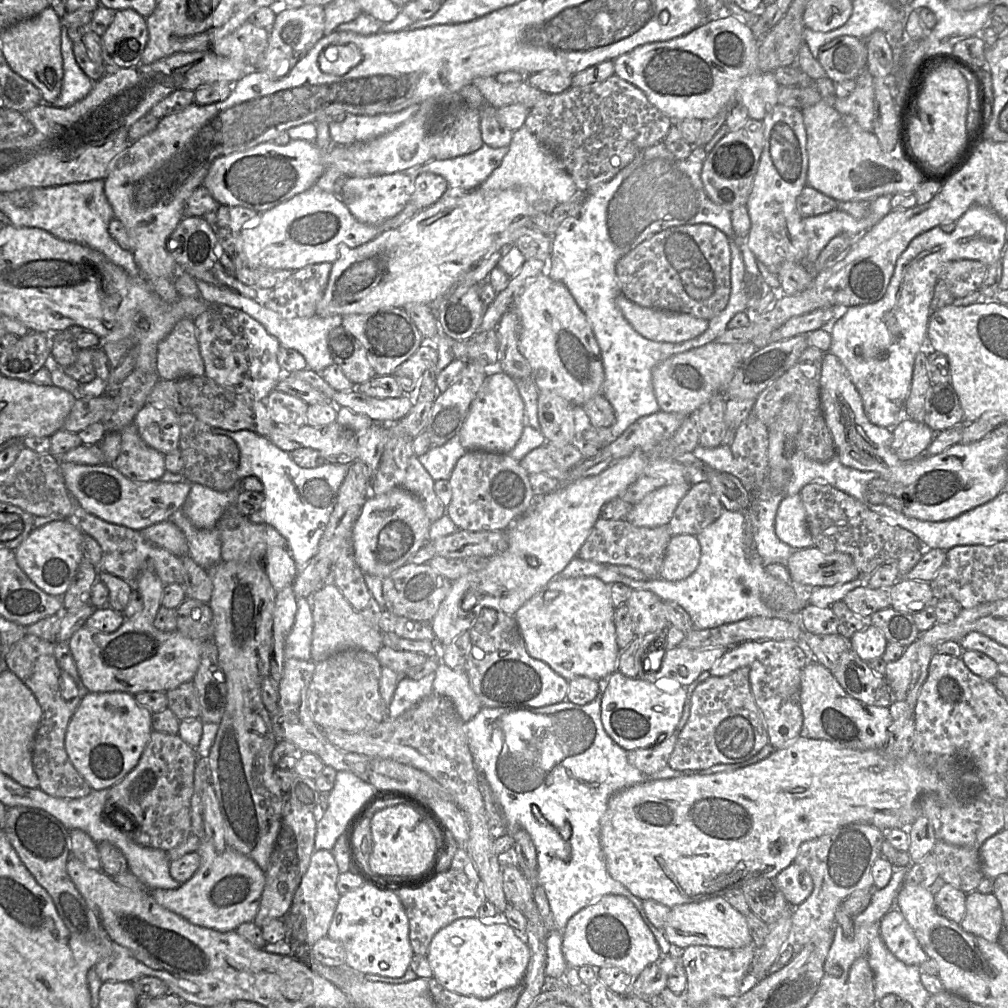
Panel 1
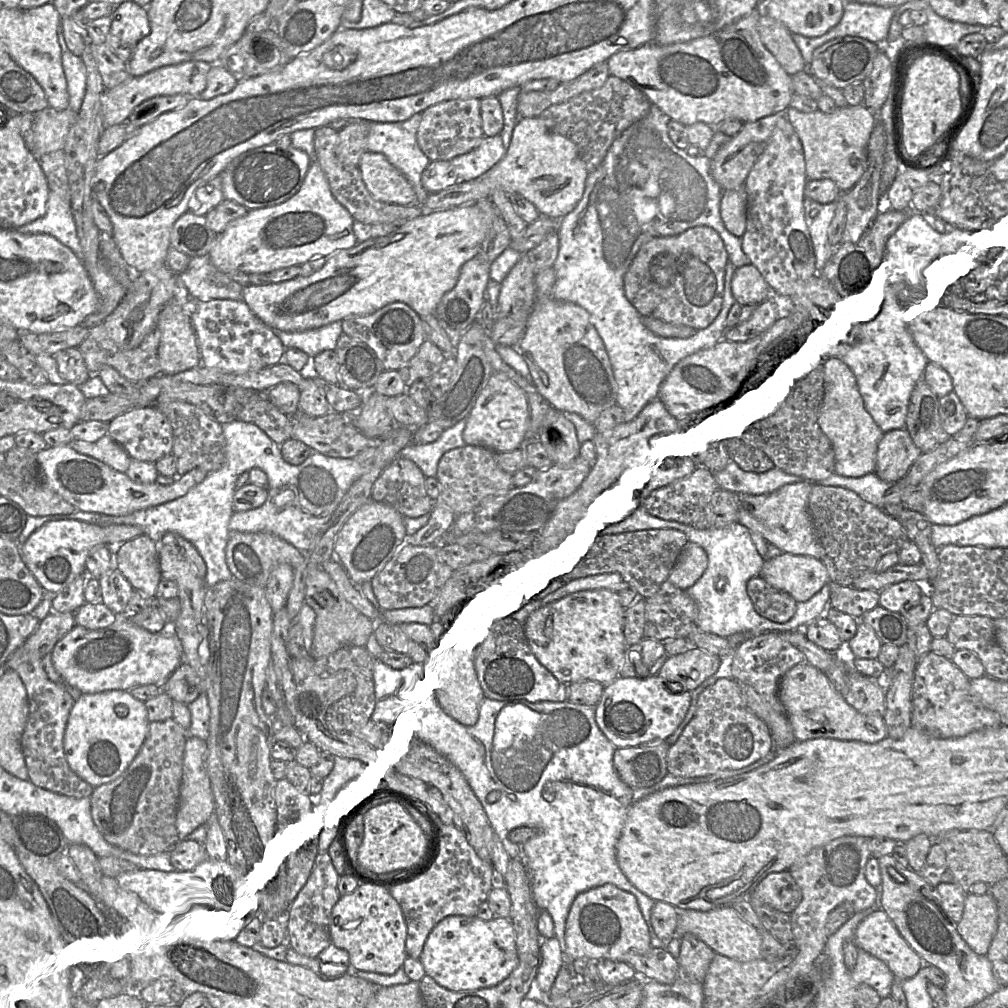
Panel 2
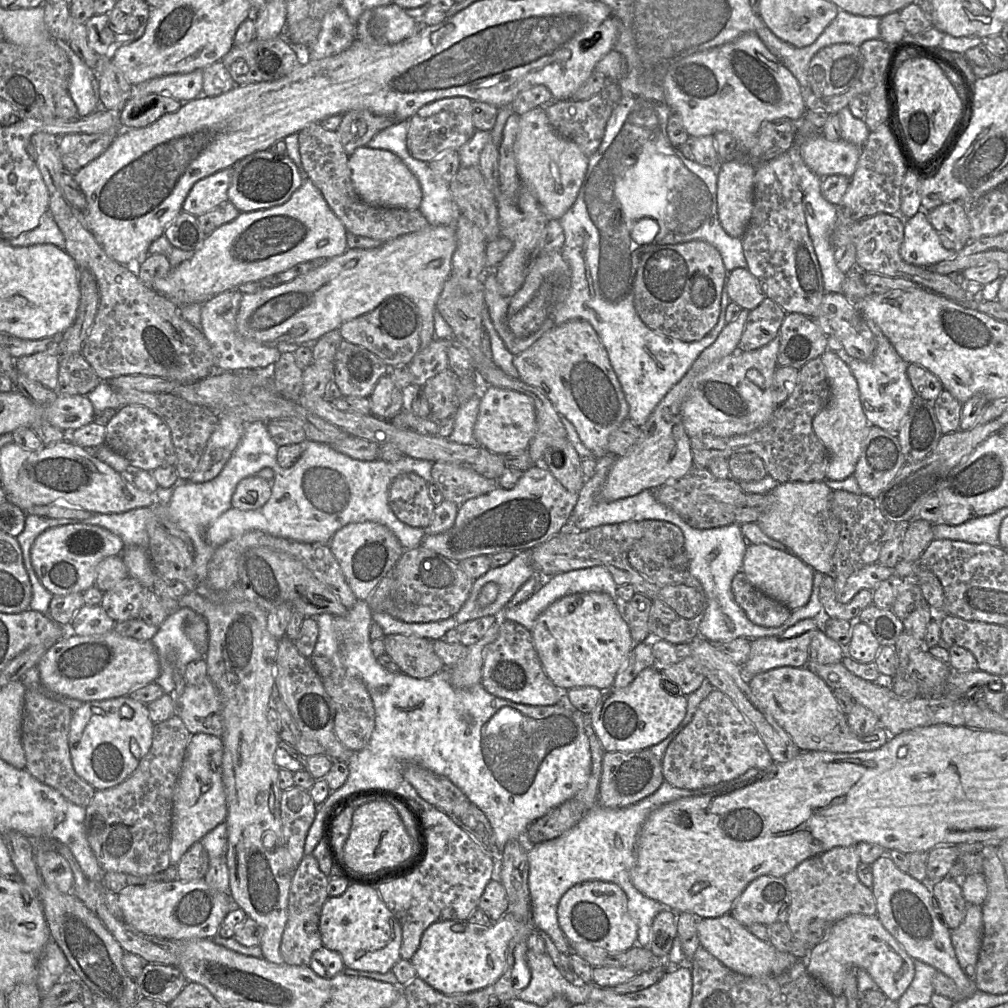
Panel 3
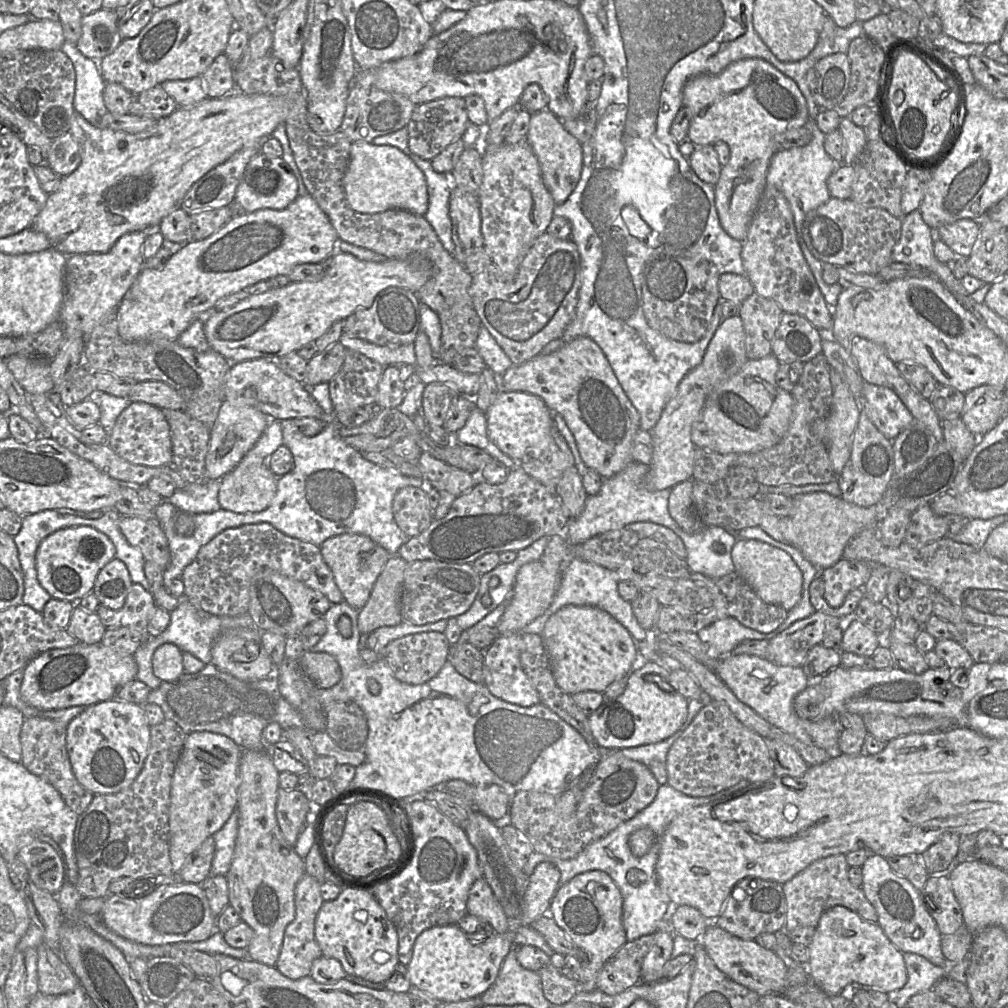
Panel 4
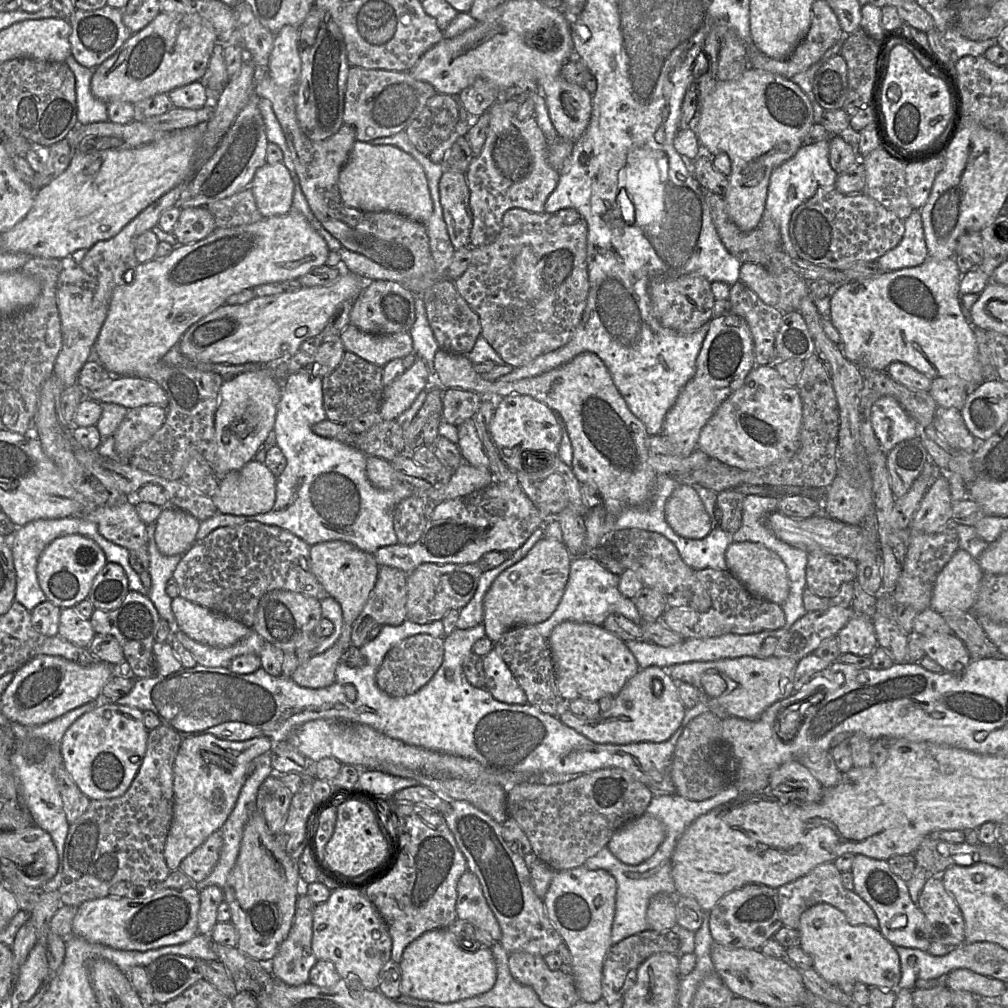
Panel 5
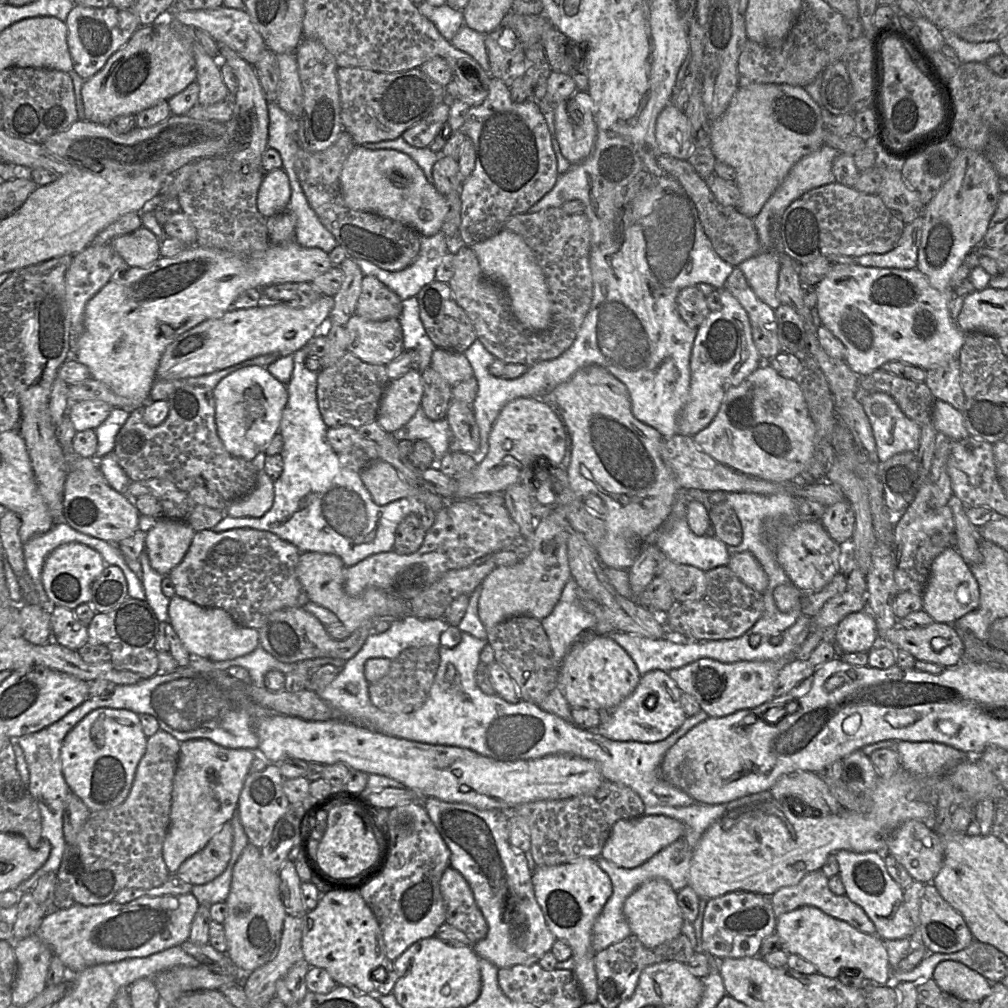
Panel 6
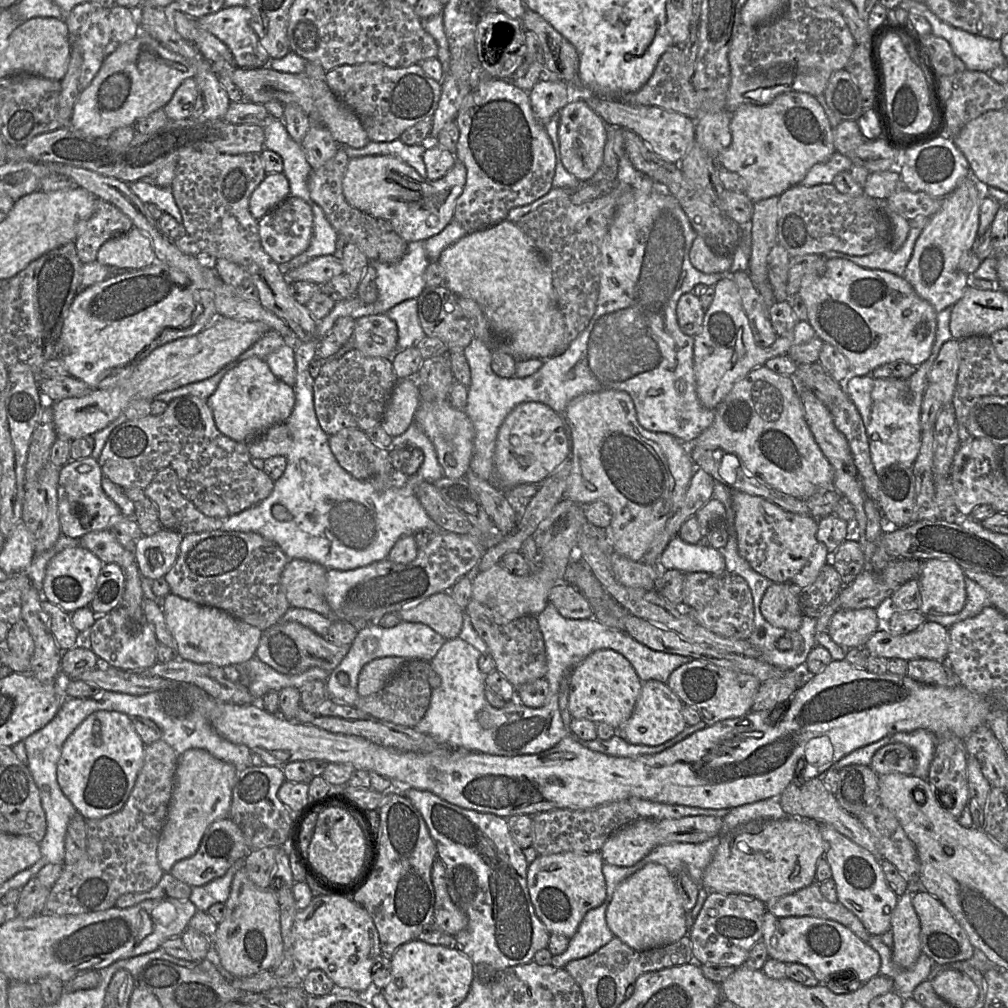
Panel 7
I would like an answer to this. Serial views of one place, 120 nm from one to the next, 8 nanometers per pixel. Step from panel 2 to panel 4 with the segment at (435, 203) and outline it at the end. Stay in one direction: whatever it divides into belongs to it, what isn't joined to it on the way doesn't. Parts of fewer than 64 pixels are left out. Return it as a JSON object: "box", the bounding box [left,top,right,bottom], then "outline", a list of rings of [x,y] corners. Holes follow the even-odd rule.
{"box":[527,108,583,204],"outline":[[[547,108],[531,114],[527,141],[539,161],[543,182],[555,204],[563,203],[580,179],[583,165],[582,143],[570,134],[561,120]]]}

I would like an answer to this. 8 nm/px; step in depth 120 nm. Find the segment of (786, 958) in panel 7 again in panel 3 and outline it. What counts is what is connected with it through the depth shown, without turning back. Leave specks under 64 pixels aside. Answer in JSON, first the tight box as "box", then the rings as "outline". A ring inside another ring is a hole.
{"box":[806,915,914,1002],"outline":[[[849,915],[833,924],[830,937],[813,946],[806,959],[807,972],[838,997],[844,992],[845,974],[851,968],[864,969],[886,998],[898,1002],[914,978],[914,962],[878,917]]]}

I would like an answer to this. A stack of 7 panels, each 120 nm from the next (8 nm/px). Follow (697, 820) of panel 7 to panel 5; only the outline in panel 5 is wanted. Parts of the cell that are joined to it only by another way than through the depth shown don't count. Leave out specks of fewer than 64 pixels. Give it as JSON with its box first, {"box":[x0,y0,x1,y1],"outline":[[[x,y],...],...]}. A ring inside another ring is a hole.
{"box":[607,814,665,865],"outline":[[[643,814],[621,826],[607,847],[622,863],[639,865],[656,852],[665,837],[664,824],[653,816]]]}

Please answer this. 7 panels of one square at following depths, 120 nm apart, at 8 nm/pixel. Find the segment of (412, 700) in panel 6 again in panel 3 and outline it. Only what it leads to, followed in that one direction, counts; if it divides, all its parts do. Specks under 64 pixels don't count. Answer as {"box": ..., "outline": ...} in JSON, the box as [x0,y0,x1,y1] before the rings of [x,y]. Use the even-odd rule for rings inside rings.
{"box":[384,634,444,678],"outline":[[[391,634],[384,637],[385,653],[398,665],[400,672],[413,678],[430,677],[444,669],[433,649],[433,640],[415,635]]]}

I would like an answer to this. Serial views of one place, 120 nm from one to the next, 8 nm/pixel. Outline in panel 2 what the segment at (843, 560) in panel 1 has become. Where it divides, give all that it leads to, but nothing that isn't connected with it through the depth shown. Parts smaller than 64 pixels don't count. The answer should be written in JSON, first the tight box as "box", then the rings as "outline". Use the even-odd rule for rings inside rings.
{"box":[760,552,830,603],"outline":[[[784,552],[765,560],[760,576],[771,586],[790,594],[798,603],[808,601],[830,582],[822,560]]]}

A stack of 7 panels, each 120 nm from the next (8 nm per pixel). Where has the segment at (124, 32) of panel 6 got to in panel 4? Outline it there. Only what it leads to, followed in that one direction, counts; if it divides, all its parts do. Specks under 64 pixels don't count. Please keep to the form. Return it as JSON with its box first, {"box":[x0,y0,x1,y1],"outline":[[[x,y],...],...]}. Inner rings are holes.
{"box":[76,8,122,60],"outline":[[[102,8],[82,17],[82,35],[76,46],[87,58],[102,60],[122,41],[114,10]]]}

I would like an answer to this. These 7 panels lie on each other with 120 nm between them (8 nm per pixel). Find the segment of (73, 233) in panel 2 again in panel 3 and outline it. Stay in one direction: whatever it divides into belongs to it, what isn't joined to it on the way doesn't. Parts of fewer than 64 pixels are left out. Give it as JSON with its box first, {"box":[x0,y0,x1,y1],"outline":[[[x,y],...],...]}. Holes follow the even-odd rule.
{"box":[7,210,65,250],"outline":[[[49,210],[44,213],[36,228],[7,241],[14,247],[53,244],[65,250],[65,238]]]}

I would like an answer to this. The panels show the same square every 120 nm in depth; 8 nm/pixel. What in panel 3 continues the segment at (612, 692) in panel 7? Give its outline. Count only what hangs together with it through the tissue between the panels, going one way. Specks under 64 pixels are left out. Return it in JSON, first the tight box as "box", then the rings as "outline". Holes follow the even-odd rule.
{"box":[530,592,635,693],"outline":[[[602,592],[576,593],[558,599],[539,615],[530,632],[545,673],[563,691],[584,686],[596,687],[602,693],[610,689],[635,645],[621,606]]]}

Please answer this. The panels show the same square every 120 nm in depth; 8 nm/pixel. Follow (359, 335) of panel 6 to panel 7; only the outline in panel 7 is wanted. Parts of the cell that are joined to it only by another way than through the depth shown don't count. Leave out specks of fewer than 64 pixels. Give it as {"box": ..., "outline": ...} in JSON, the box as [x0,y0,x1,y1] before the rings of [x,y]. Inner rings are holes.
{"box":[351,313,397,362],"outline":[[[385,313],[355,319],[351,343],[363,355],[385,358],[392,362],[397,340],[397,325]]]}

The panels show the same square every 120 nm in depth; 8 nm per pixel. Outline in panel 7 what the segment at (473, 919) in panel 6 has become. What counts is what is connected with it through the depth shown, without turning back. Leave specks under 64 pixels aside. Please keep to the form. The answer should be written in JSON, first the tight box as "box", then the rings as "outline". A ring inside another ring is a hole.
{"box":[431,858,468,936],"outline":[[[440,858],[433,863],[431,880],[435,890],[433,924],[439,930],[456,936],[467,927],[468,918],[451,900],[447,890],[445,864]]]}

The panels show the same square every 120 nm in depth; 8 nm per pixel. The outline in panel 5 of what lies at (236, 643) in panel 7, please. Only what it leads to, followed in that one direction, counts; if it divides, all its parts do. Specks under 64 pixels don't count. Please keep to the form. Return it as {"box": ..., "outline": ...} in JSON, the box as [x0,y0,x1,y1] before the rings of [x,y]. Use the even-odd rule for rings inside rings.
{"box":[172,596,251,648],"outline":[[[181,596],[172,599],[176,629],[193,640],[217,648],[230,647],[246,637],[251,628]]]}

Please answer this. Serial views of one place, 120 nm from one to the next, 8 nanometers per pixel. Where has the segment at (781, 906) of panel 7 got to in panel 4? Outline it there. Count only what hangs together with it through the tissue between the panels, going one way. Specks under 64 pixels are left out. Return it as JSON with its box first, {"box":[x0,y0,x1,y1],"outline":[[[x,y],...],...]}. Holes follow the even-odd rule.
{"box":[782,855,878,932],"outline":[[[831,855],[811,863],[782,884],[787,907],[784,930],[790,932],[799,927],[816,927],[822,914],[835,906],[843,906],[869,922],[878,923],[877,912],[863,890],[851,884],[848,877],[849,868],[846,855]]]}

